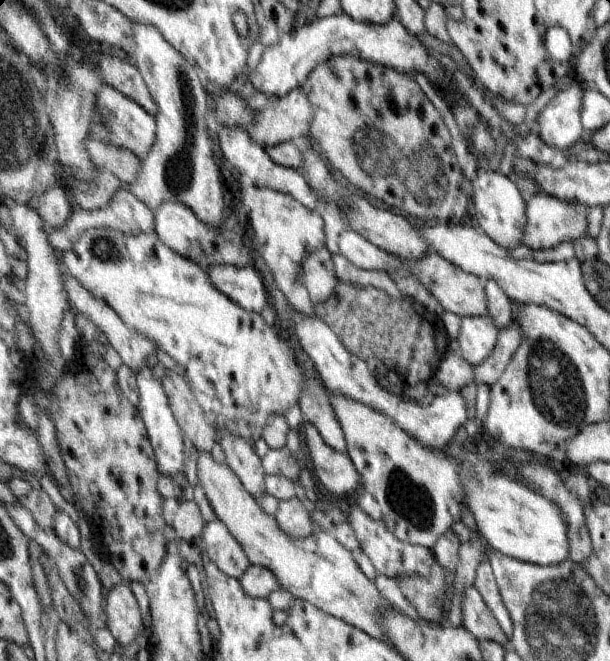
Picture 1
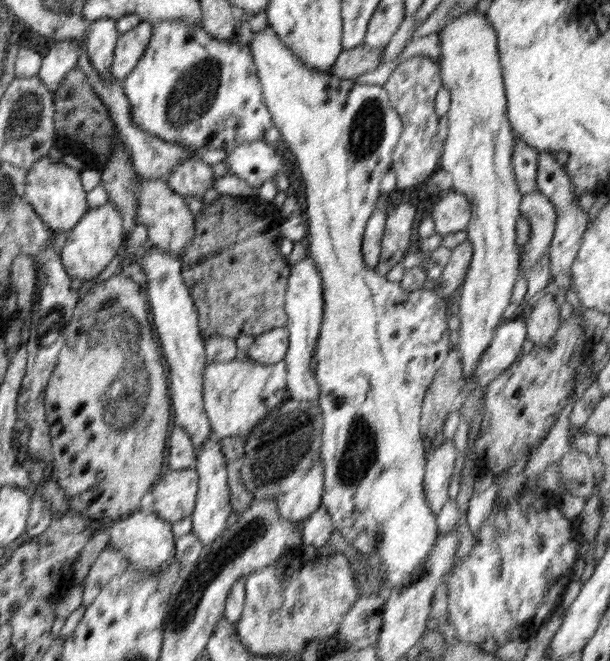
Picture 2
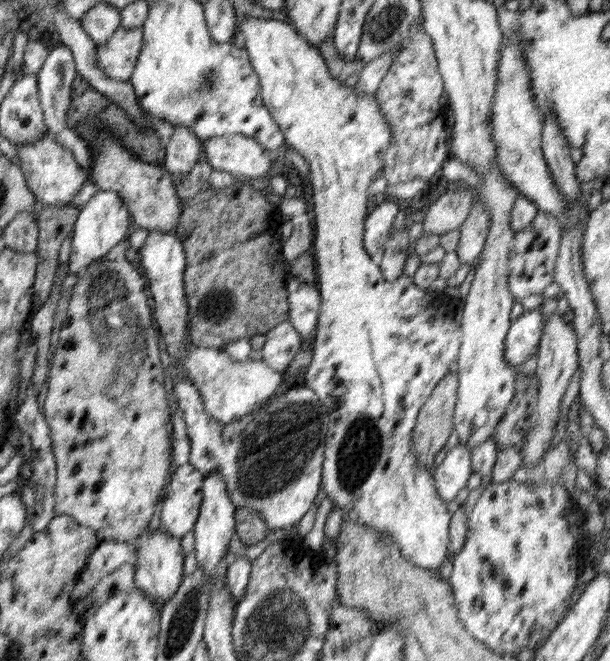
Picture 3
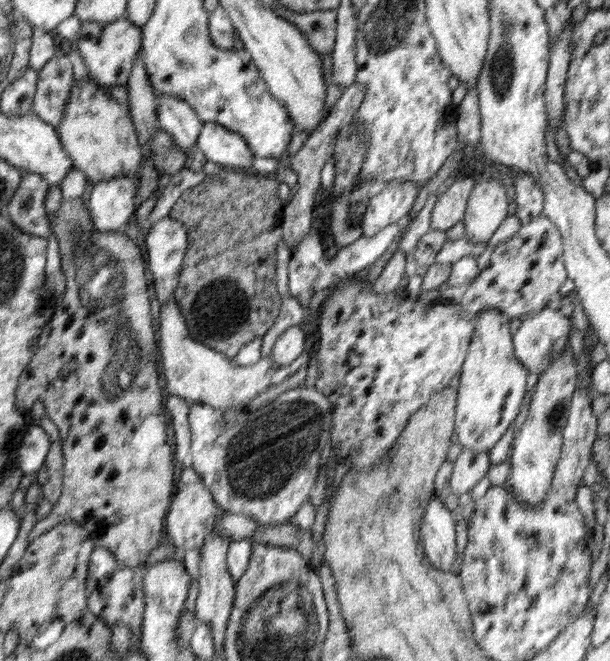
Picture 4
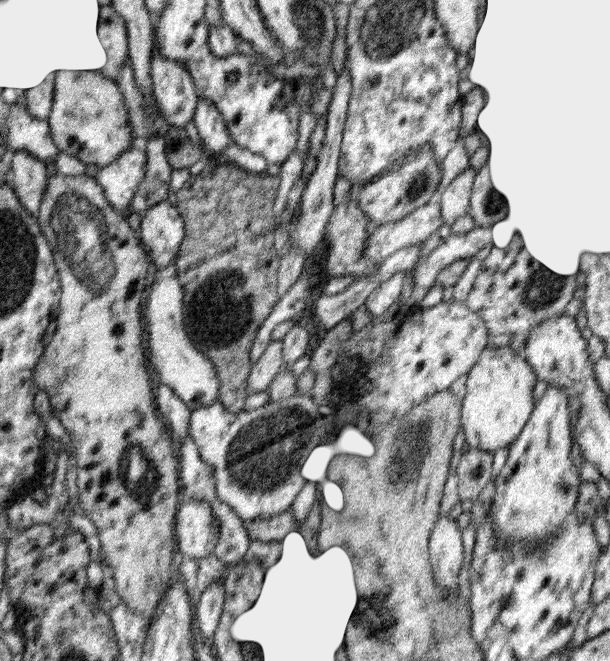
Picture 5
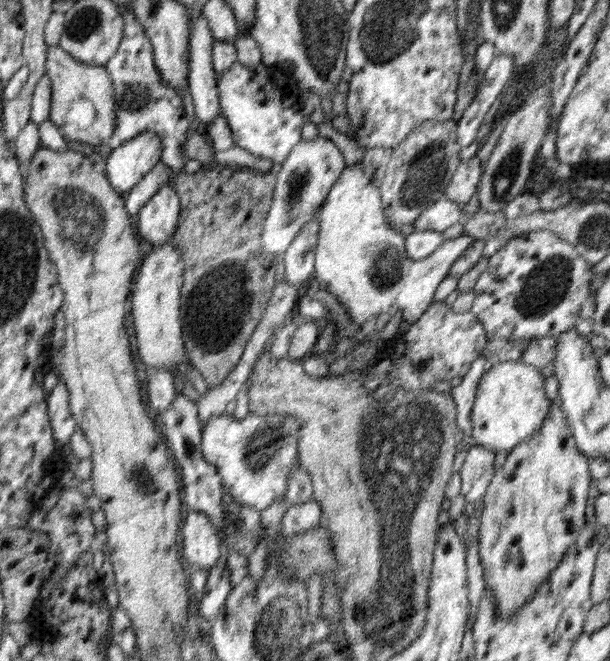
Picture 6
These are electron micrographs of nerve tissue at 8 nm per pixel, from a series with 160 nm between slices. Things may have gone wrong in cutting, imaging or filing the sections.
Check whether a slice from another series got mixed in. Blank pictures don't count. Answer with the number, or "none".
none

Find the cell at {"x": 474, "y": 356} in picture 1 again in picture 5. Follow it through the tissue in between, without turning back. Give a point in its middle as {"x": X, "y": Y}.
{"x": 174, "y": 91}

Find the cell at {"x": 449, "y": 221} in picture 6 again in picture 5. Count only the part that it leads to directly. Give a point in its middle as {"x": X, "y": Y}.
{"x": 423, "y": 223}

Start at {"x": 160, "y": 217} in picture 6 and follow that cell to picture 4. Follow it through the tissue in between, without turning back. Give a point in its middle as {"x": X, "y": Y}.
{"x": 167, "y": 240}

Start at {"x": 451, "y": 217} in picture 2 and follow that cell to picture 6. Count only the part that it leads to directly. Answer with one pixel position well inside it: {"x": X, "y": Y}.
{"x": 465, "y": 182}

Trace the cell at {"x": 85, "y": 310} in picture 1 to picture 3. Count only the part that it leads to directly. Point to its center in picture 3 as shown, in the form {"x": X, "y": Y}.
{"x": 453, "y": 475}

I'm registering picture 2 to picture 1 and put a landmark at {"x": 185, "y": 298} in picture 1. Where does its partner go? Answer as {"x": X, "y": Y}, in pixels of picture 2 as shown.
{"x": 359, "y": 443}

